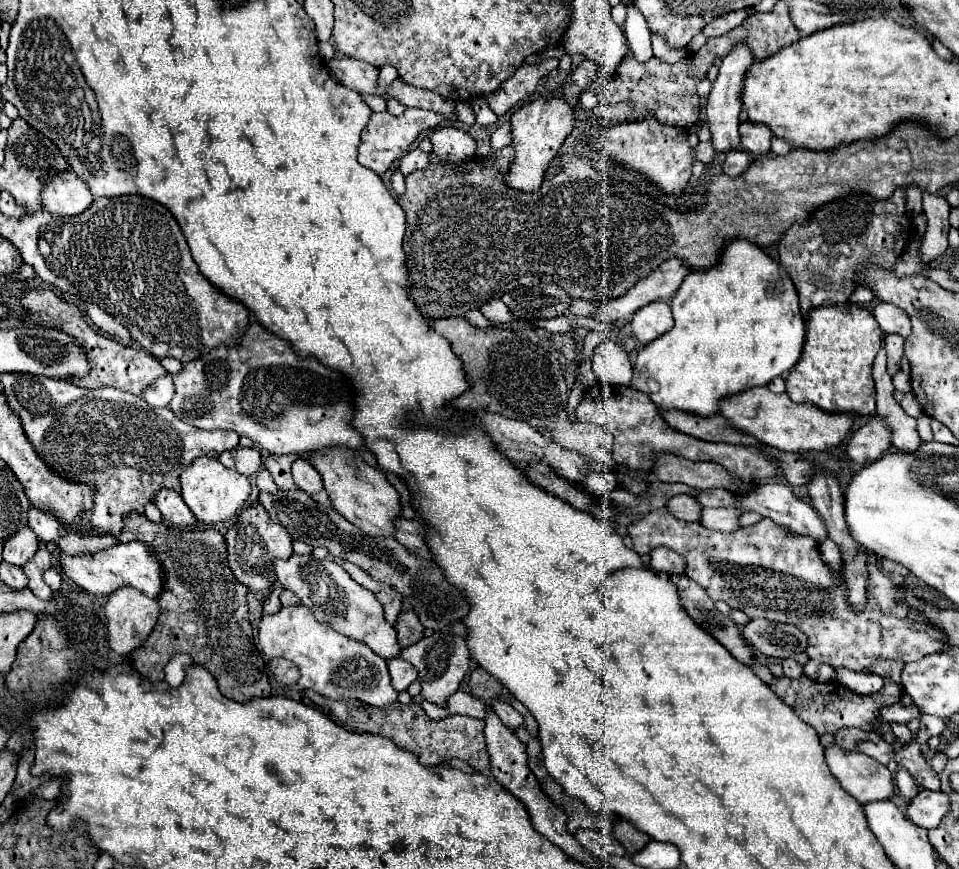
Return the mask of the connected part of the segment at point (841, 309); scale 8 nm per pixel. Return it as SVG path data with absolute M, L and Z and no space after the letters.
M856 303L834 305L834 307L816 307L806 317L806 343L800 361L786 377L786 393L796 403L814 403L828 413L854 411L864 417L876 415L876 393L872 381L872 363L882 343L882 329L878 327L874 315Z

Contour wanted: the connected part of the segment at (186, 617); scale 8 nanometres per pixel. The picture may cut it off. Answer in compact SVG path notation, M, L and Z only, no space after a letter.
M128 513L124 517L124 529L120 535L114 535L118 541L144 541L146 547L150 547L152 553L156 553L156 559L160 559L160 565L164 567L164 591L158 595L158 623L148 635L148 639L134 649L128 655L128 661L136 671L140 671L150 681L162 681L164 679L164 665L170 661L174 653L188 653L192 655L196 665L206 667L220 687L220 691L234 699L234 701L250 701L254 697L268 697L272 687L268 683L268 675L264 671L264 659L258 653L252 637L252 627L248 621L248 603L246 593L248 589L232 575L232 569L226 561L226 539L224 535L214 527L192 527L192 529L178 529L168 527L162 523L150 521L144 513Z

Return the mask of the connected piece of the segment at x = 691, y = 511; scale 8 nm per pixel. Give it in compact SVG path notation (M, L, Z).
M674 495L672 499L668 499L666 509L676 519L682 519L682 521L698 521L700 511L702 511L700 503L692 495Z

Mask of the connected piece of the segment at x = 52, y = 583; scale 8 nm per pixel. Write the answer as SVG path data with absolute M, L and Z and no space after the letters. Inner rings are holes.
M52 567L52 569L48 569L46 573L44 573L44 581L46 581L46 585L56 593L58 589L60 589L60 583L62 583L62 575L60 575L60 571L56 569L56 567Z

